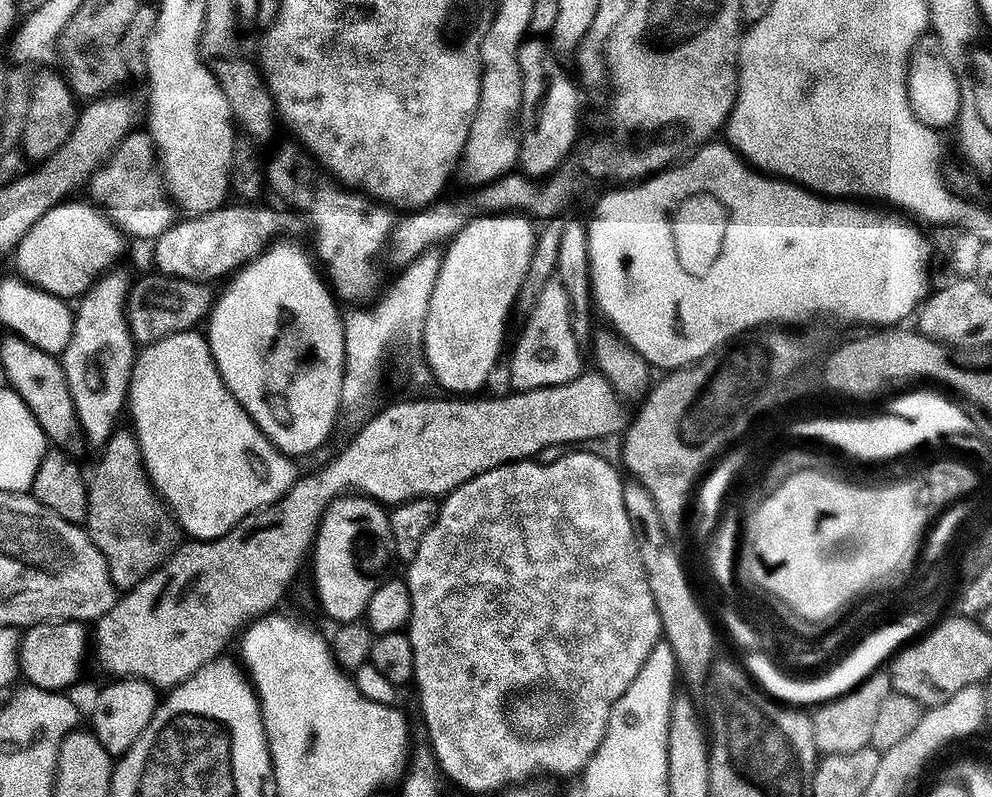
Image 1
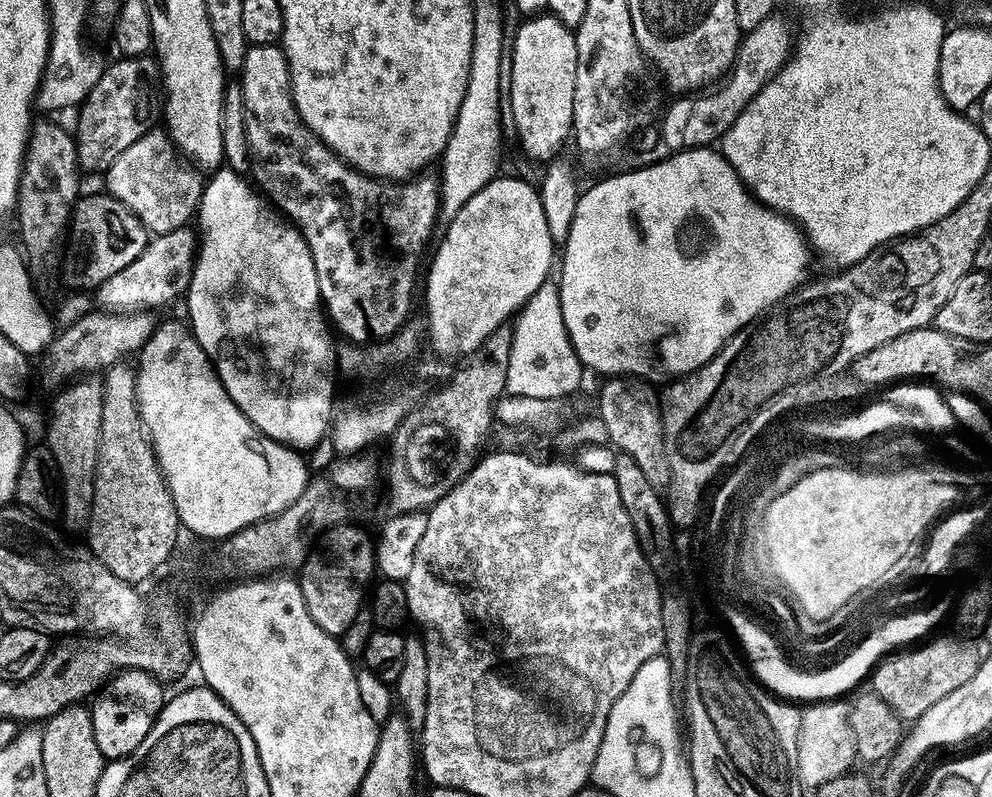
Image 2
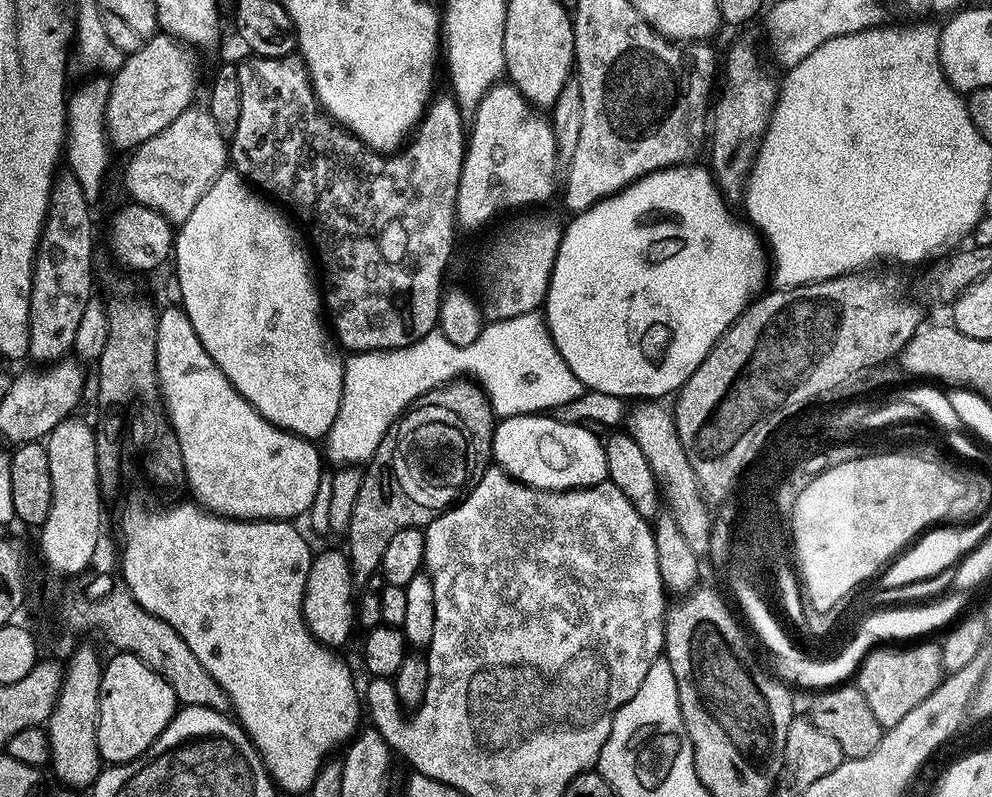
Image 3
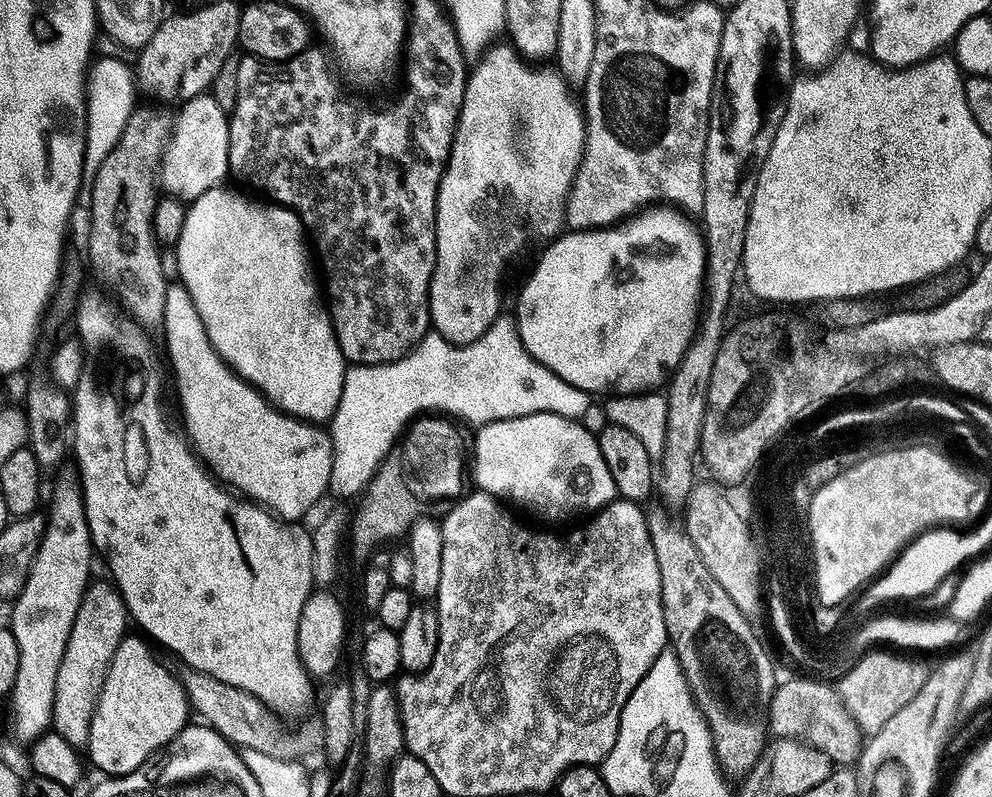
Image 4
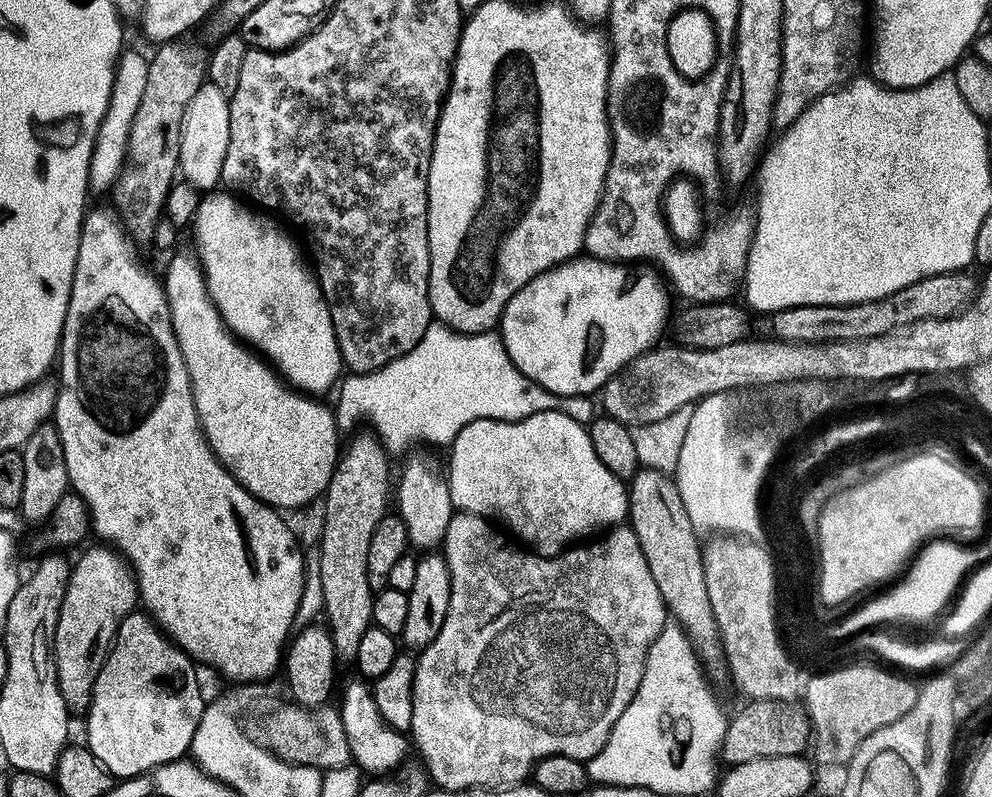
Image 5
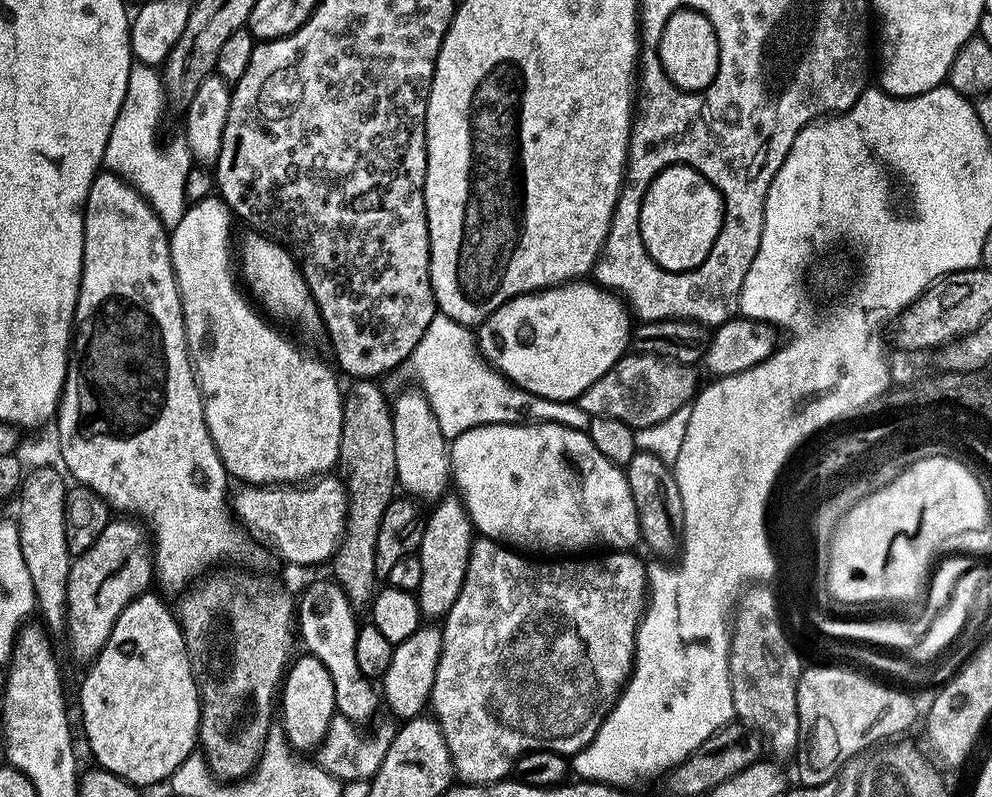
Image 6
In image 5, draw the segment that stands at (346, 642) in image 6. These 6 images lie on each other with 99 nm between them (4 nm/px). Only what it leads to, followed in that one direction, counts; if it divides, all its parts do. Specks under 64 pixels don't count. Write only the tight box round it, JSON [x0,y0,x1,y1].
[338,679,409,774]

